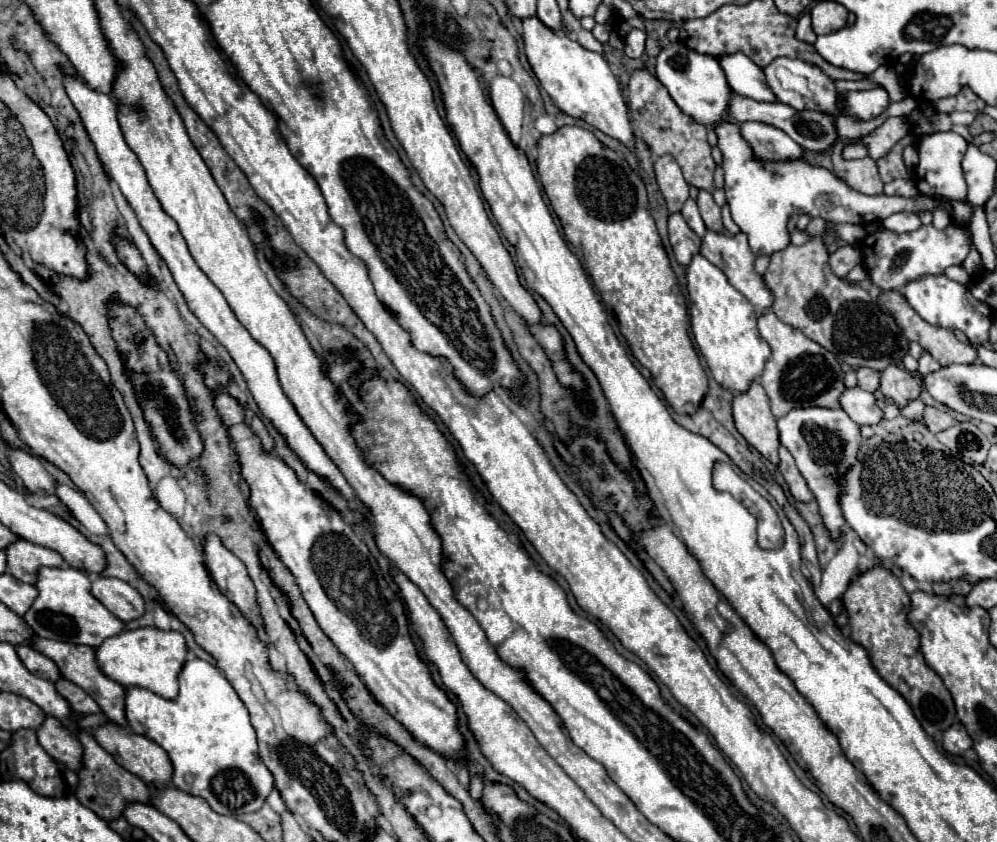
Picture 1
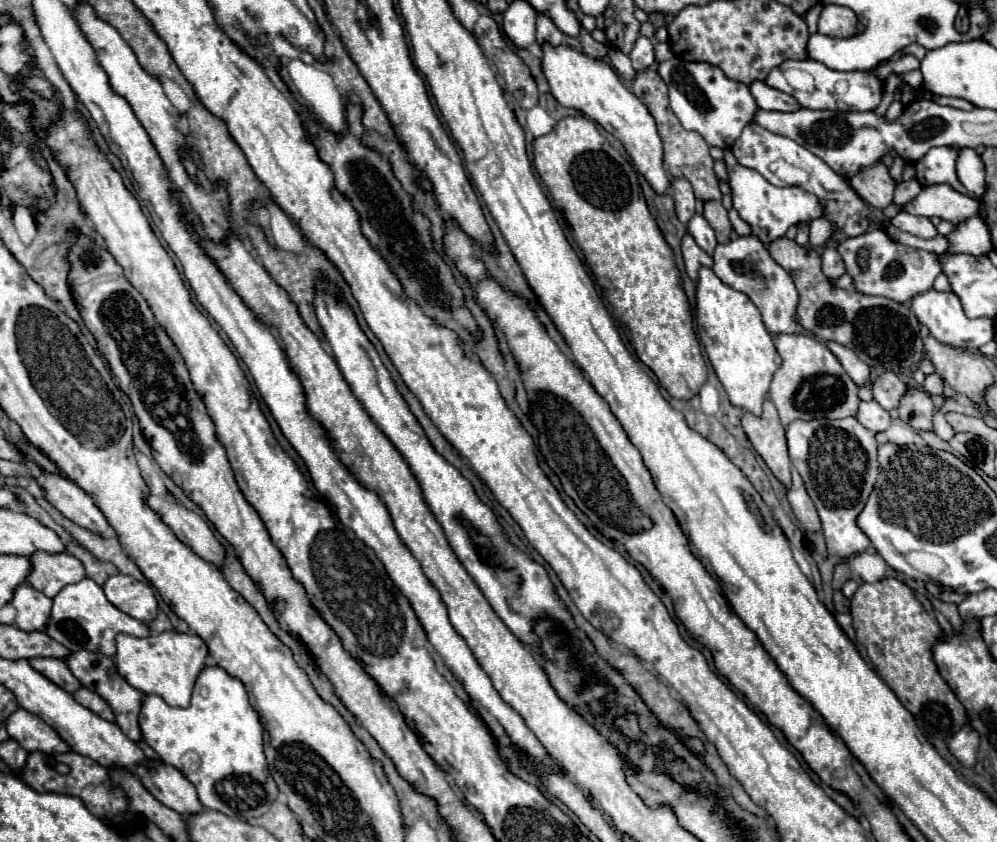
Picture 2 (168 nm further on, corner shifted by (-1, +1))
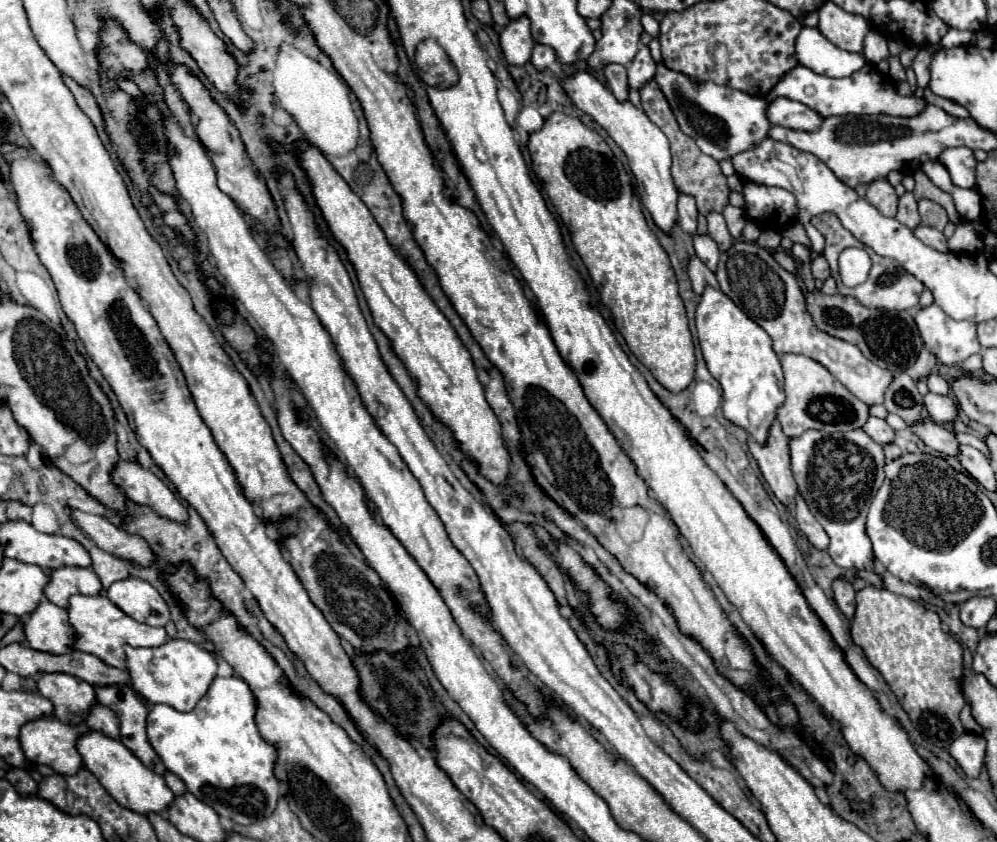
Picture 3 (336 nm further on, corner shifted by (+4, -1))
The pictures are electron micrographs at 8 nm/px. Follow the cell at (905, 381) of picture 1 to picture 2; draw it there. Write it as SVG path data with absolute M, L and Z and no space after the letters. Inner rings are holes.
M908 388L906 398L902 398L902 402L900 402L898 414L900 414L900 420L904 420L906 424L910 424L912 428L932 432L934 430L932 428L934 410L936 408L932 404L932 398L926 392Z

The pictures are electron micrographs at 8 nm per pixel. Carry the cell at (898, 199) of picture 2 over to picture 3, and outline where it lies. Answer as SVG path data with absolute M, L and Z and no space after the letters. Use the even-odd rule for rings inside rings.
M905 192L899 198L899 208L897 208L897 216L895 216L901 224L905 224L907 228L915 228L919 226L919 212L917 212L917 200L913 196L913 192Z

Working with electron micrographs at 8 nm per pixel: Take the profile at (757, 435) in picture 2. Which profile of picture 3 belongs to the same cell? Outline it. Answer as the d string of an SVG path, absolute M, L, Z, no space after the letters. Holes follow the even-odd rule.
M775 420L775 424L771 424L767 444L759 444L755 440L749 440L749 452L757 460L763 478L767 480L769 488L779 498L779 502L785 504L789 510L793 510L797 484L795 484L791 468L789 468L787 442L789 442L787 436L781 432L779 422Z

